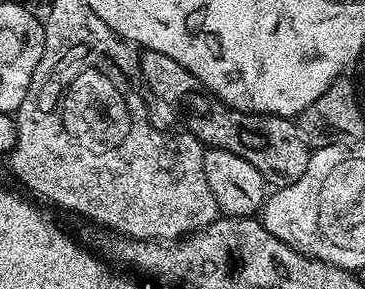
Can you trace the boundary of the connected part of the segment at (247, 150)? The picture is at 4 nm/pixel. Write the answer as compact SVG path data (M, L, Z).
M145 49L140 52L139 62L141 82L146 92L154 100L162 99L167 106L178 107L185 114L184 126L206 148L227 149L227 153L243 157L243 161L255 165L266 184L274 188L286 187L303 177L311 148L301 140L297 124L292 118L284 115L251 115L248 111L228 107L212 95L186 67L179 65L179 61L167 57L167 53Z

